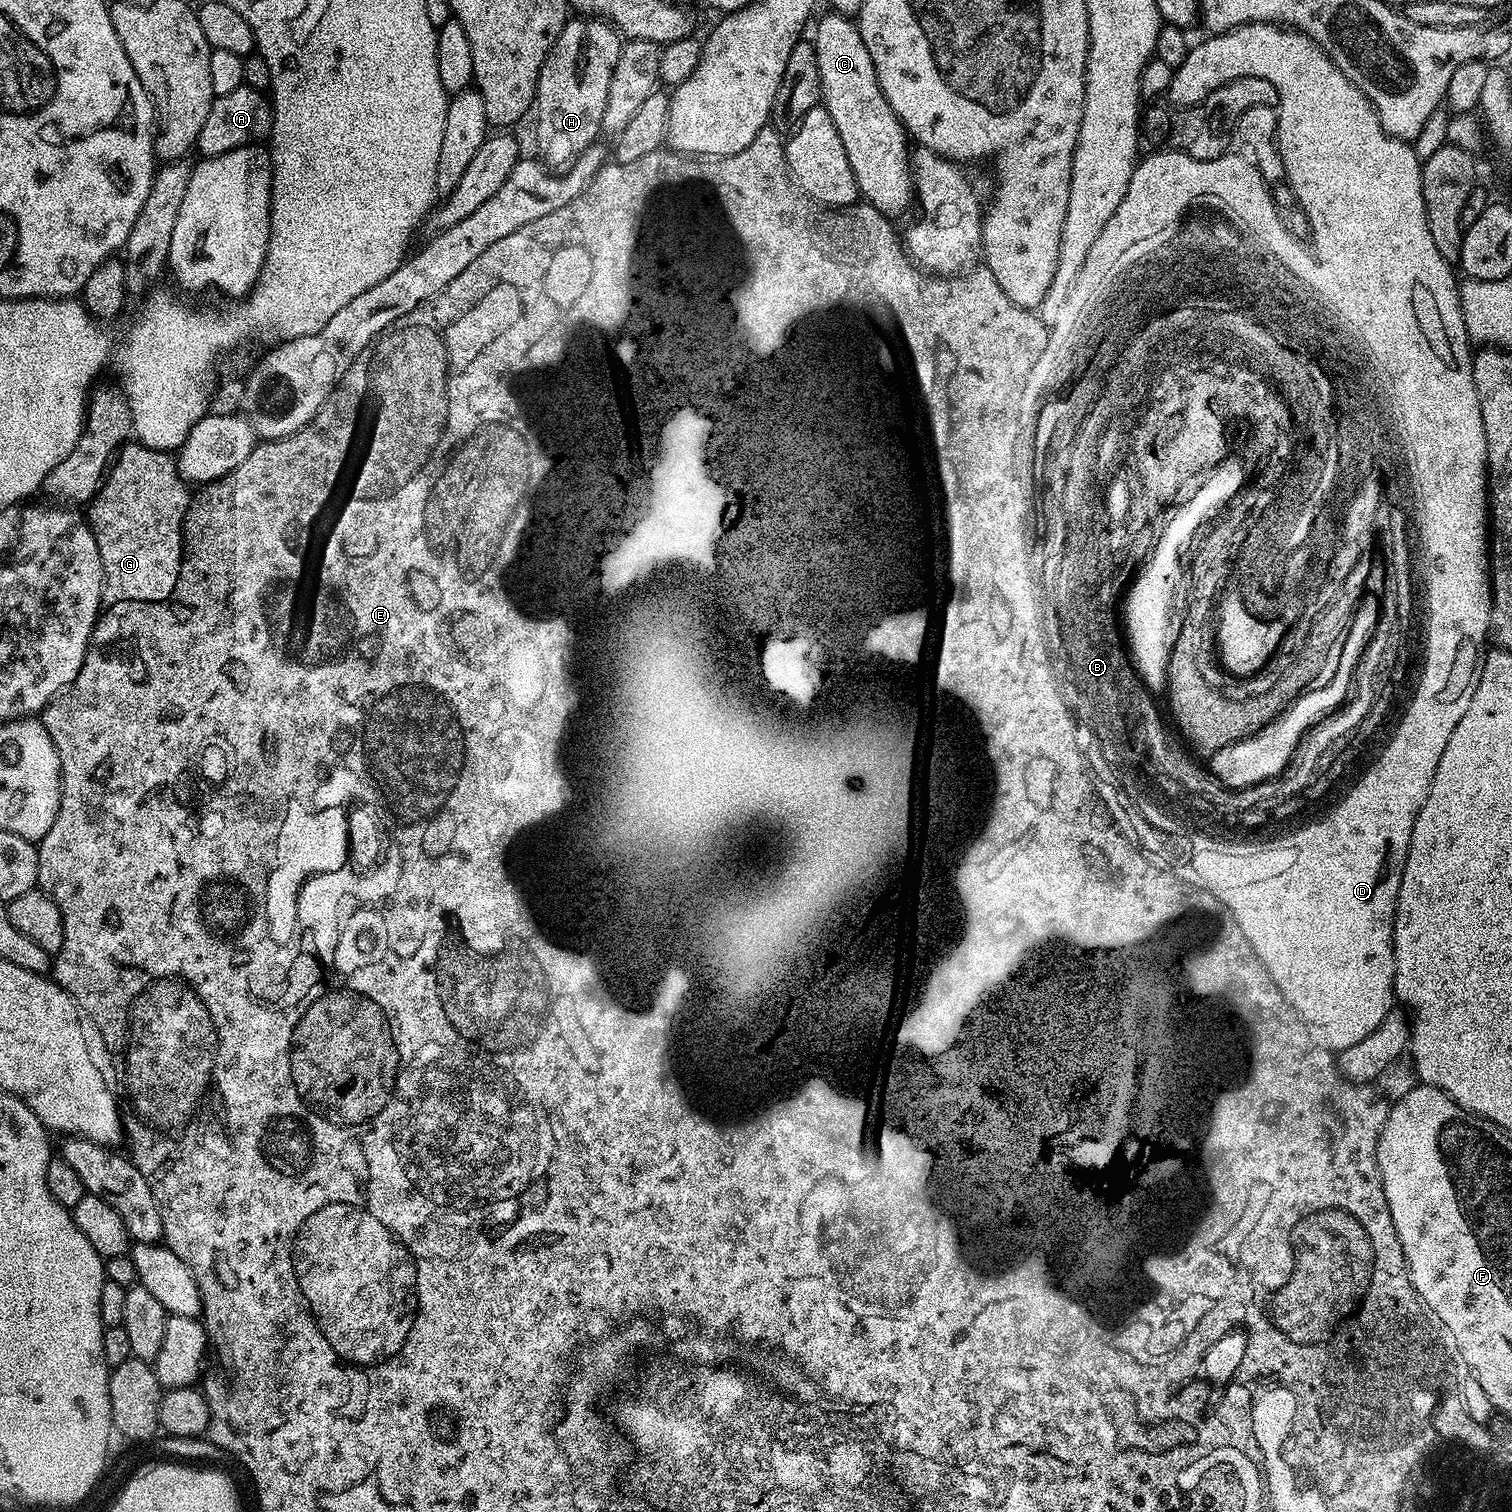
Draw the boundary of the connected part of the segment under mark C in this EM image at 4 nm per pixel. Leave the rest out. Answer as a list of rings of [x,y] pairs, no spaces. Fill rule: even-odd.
[[[839,14],[831,15],[815,21],[814,45],[822,106],[830,118],[834,118],[838,138],[842,138],[842,146],[846,146],[846,158],[859,195],[864,195],[861,197],[886,217],[893,218],[914,200],[910,137],[878,86],[878,74],[874,74],[874,62],[870,62],[870,50],[866,50],[866,42],[862,42],[857,21]]]

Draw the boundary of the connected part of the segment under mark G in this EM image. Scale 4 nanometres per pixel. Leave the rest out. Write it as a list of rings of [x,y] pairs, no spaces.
[[[139,442],[125,443],[115,453],[100,488],[86,508],[86,519],[92,528],[94,542],[98,542],[98,554],[102,558],[102,596],[108,604],[120,604],[124,600],[137,600],[147,604],[167,600],[180,573],[182,523],[189,503],[189,485],[177,474],[176,461],[169,453],[147,448]]]

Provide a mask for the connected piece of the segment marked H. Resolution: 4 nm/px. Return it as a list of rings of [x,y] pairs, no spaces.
[[[580,14],[565,22],[536,83],[536,148],[545,168],[566,170],[589,146],[597,143],[610,74],[618,64],[621,43],[620,33],[606,20]]]

